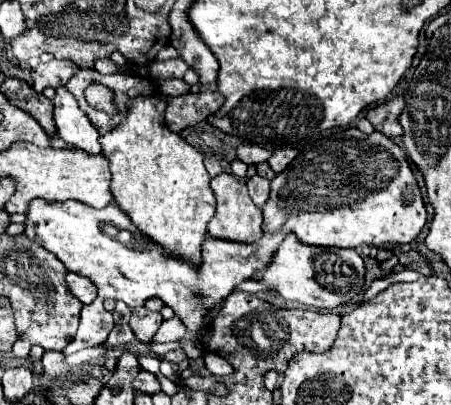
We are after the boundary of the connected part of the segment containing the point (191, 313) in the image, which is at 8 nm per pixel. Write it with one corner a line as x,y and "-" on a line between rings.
345,128
317,144
305,146
297,158
283,170
275,174
271,180
269,200
261,206
263,210
263,238
259,242
221,242
221,240
205,240
201,250
201,264
191,266
187,262
179,262
179,258
167,258
151,238
147,238
139,228
119,210
119,206
105,206
103,210
91,208
83,202
65,200
65,202
45,202
33,200
27,210
25,234
53,252
69,272
89,278
101,298
123,300
129,308
143,306
147,298
161,298
165,306
175,310
175,316
187,326
187,330
197,332
205,324
205,316
213,312
213,308
221,302
221,298
229,296
237,284
245,280
259,278
279,244
287,234
295,234
299,242
309,246
337,246
337,248
359,248
359,246
381,246
385,242
413,242
423,226
427,224
427,210
421,198
421,190
415,182
413,170
407,162
405,152
387,136
373,132
363,134
357,128

